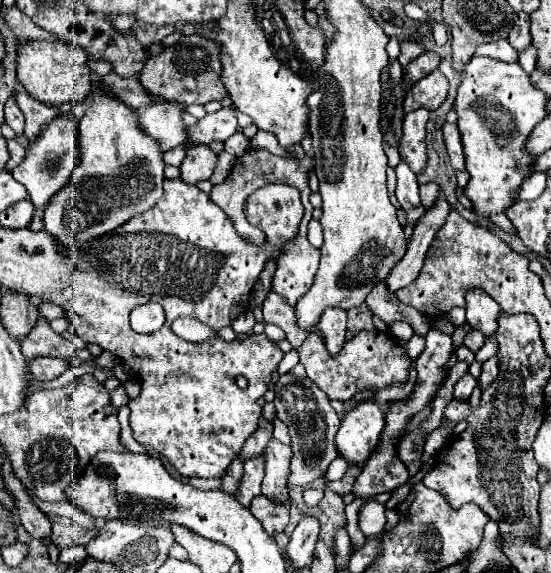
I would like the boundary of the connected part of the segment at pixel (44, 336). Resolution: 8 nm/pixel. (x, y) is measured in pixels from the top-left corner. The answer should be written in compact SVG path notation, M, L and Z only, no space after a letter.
M46 318L38 320L38 324L24 338L24 342L20 342L20 346L22 346L22 354L26 358L38 358L38 356L70 358L76 354L76 350L72 348L72 342L68 342L60 334L52 332Z

